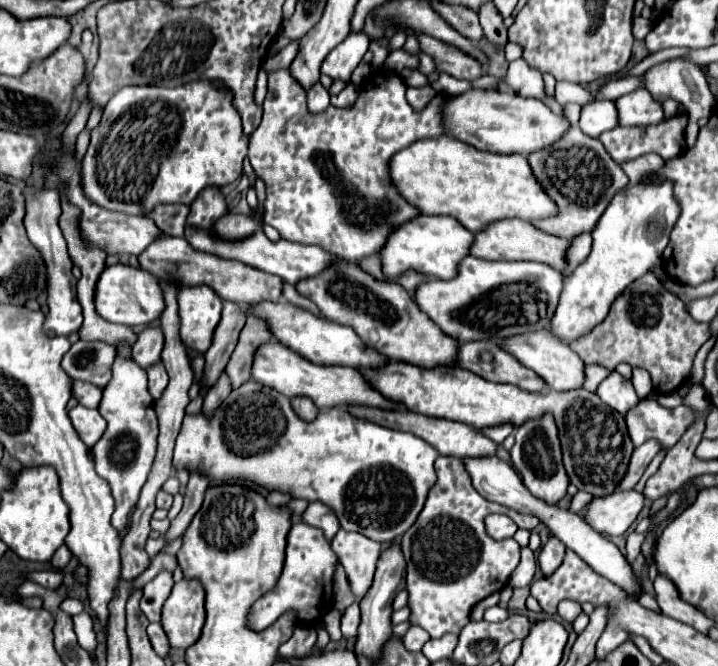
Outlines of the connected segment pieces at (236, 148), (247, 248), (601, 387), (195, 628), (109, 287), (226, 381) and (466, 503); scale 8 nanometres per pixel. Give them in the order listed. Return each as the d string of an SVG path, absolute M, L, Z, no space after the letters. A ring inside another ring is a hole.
M190 82L182 88L122 88L106 104L100 124L90 134L80 184L84 196L106 210L146 216L160 204L192 204L202 190L238 180L246 148L248 136L242 132L228 90L222 92L210 82Z
M186 228L186 240L202 250L202 252L212 252L212 254L218 254L222 258L232 258L232 260L240 260L248 266L254 266L262 272L268 272L268 274L276 274L280 276L284 282L296 286L300 280L306 280L306 278L314 278L316 274L332 268L334 264L340 264L344 262L340 256L324 250L324 248L318 248L318 246L302 246L302 244L290 244L288 240L278 240L278 242L270 242L262 230L254 232L254 236L248 236L246 240L238 240L238 244L222 244L222 240L210 240L210 230L206 232L198 232L198 228Z
M616 370L610 372L610 374L598 384L596 394L598 394L606 404L610 404L614 410L618 410L618 412L622 412L622 414L626 414L626 410L638 402L638 396L636 396L630 380L622 378Z
M180 580L162 608L162 626L170 648L190 648L204 626L204 590L200 582Z
M112 264L106 266L96 282L94 292L94 306L98 316L102 316L108 322L124 324L124 326L138 326L138 324L150 324L158 320L164 308L162 300L162 288L158 278L154 278L150 272L142 268L132 268L126 264Z
M222 372L220 378L218 378L218 382L208 390L208 394L204 398L204 408L202 410L204 412L212 412L214 408L218 408L218 404L222 404L222 400L230 394L230 390L232 390L230 378L228 378L226 372Z
M438 456L434 468L438 480L428 492L426 504L414 522L414 528L402 536L402 552L408 564L408 620L412 626L424 628L430 638L440 638L448 632L458 634L460 628L466 626L472 606L492 592L500 592L518 566L520 544L514 538L500 542L492 540L484 532L484 516L492 512L506 514L518 524L518 528L526 530L534 530L540 520L482 498L472 486L464 460Z

